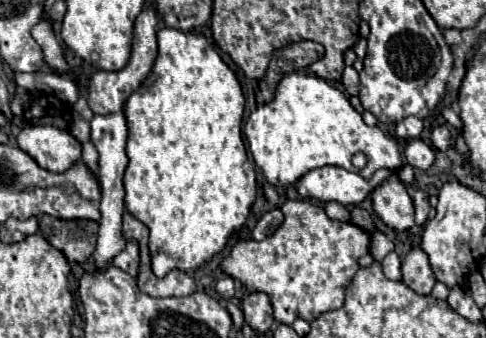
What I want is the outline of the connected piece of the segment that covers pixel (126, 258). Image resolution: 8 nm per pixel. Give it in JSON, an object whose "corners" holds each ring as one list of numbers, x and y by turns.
{"corners":[[128,241,124,251,112,259,112,265,122,271,128,271,132,277,136,277,138,275,138,245,136,245,136,241]]}

